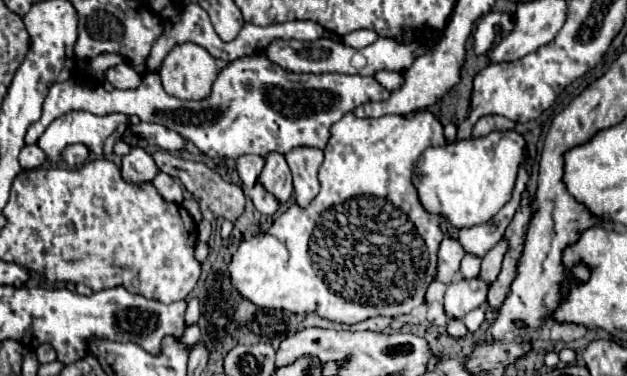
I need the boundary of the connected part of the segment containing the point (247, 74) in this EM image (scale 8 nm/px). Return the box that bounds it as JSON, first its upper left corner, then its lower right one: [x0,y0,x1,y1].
[26,53,390,159]

